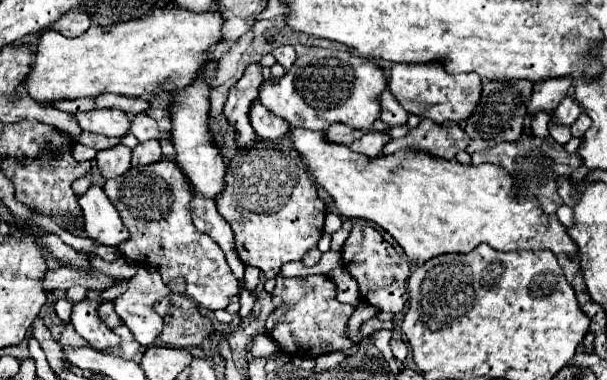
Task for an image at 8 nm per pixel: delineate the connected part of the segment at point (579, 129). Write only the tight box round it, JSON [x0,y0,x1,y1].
[569,113,591,139]

